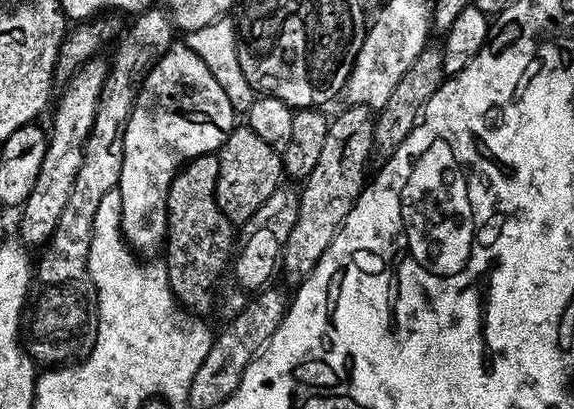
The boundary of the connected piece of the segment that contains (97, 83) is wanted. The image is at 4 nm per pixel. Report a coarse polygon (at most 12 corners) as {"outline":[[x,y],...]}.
{"outline":[[108,59],[70,78],[17,238],[50,243],[81,172]]}

